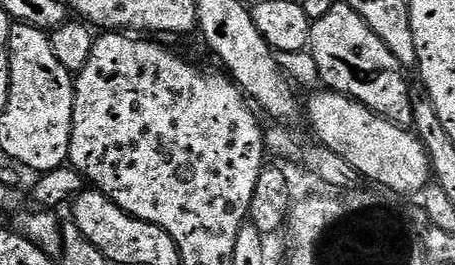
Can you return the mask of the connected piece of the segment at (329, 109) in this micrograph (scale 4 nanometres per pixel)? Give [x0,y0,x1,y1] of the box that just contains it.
[307,92,431,195]

